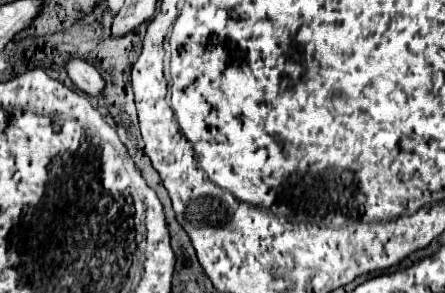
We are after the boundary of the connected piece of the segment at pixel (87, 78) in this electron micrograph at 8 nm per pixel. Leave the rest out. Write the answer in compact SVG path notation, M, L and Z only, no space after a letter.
M78 58L68 60L68 76L88 96L100 96L104 92L104 86L106 86L104 78L92 64L84 60L78 60Z

